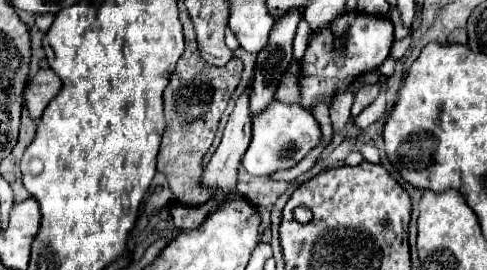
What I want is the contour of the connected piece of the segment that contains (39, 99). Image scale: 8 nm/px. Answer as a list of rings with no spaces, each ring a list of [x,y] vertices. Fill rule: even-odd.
[[[51,68],[39,70],[33,78],[29,78],[27,88],[23,92],[23,104],[29,112],[29,116],[33,120],[41,118],[43,110],[59,94],[59,90],[61,90],[61,80],[57,78],[57,74]]]

